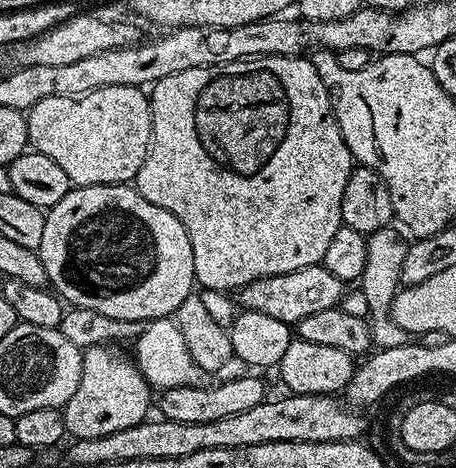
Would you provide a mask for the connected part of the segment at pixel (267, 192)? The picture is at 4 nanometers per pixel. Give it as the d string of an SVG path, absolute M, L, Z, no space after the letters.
M257 56L251 60L228 62L224 66L208 66L196 70L180 70L180 74L168 74L149 89L150 97L150 147L140 170L134 175L133 187L152 206L160 206L176 218L188 230L188 242L192 242L194 279L203 289L211 288L227 294L241 290L254 280L269 276L283 276L292 270L304 270L304 266L321 264L336 230L343 227L340 202L344 198L344 186L356 166L354 156L340 134L340 126L334 117L330 90L322 81L313 59L301 56Z

